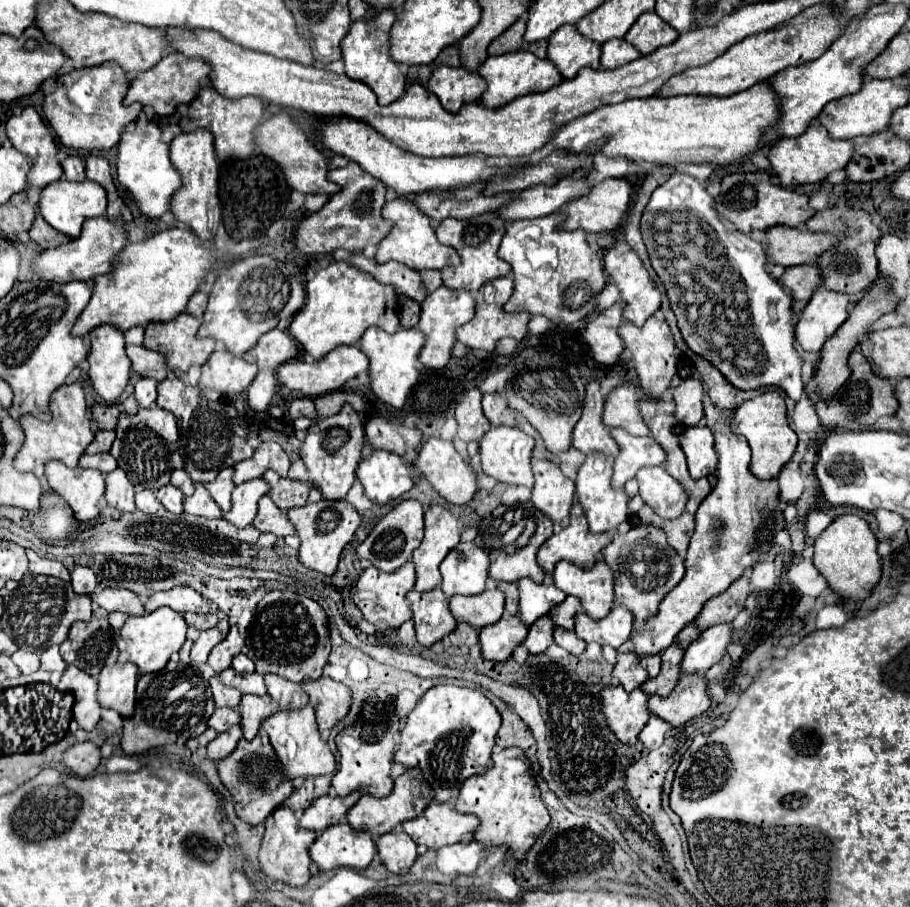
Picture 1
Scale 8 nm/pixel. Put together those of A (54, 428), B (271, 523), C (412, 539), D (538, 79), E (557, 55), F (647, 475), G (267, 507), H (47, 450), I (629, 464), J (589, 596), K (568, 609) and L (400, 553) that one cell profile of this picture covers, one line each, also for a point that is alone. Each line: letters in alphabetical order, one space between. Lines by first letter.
A H
B G
C L
D
E
F
I
J
K

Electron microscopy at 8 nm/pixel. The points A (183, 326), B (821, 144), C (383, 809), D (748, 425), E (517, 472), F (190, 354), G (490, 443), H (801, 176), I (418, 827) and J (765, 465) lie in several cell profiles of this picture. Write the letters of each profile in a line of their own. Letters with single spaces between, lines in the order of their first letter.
A F
B H
C
D J
E G
I

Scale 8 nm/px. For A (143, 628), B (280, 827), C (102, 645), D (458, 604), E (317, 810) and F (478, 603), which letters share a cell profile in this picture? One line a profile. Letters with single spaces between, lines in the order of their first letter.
A
B
C
D F
E

